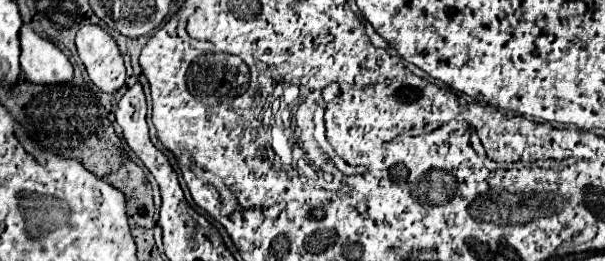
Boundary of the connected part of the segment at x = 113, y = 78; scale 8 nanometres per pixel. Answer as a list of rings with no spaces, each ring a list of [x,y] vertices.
[[[85,24],[77,31],[75,44],[89,78],[103,93],[117,93],[125,85],[121,53],[105,28]]]

